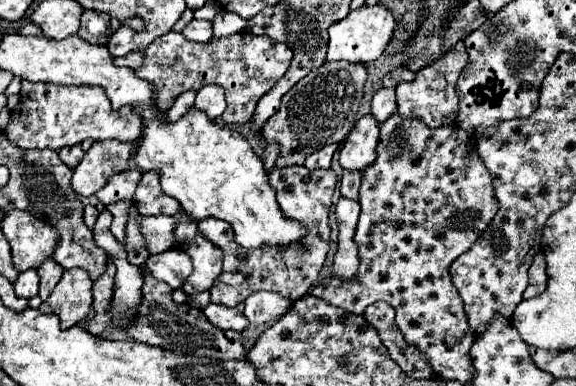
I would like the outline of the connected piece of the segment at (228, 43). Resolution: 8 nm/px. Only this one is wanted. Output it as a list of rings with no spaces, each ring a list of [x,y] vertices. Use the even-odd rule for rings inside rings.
[[[169,31],[157,37],[145,49],[145,63],[141,69],[137,69],[137,77],[157,87],[157,99],[161,99],[161,107],[171,107],[183,91],[199,91],[203,85],[217,83],[225,89],[227,97],[227,109],[221,119],[229,125],[237,125],[253,117],[257,101],[289,71],[291,59],[293,51],[285,43],[277,43],[270,37],[253,35],[247,31],[219,39],[213,37],[207,43],[195,43],[185,39],[179,31]]]

